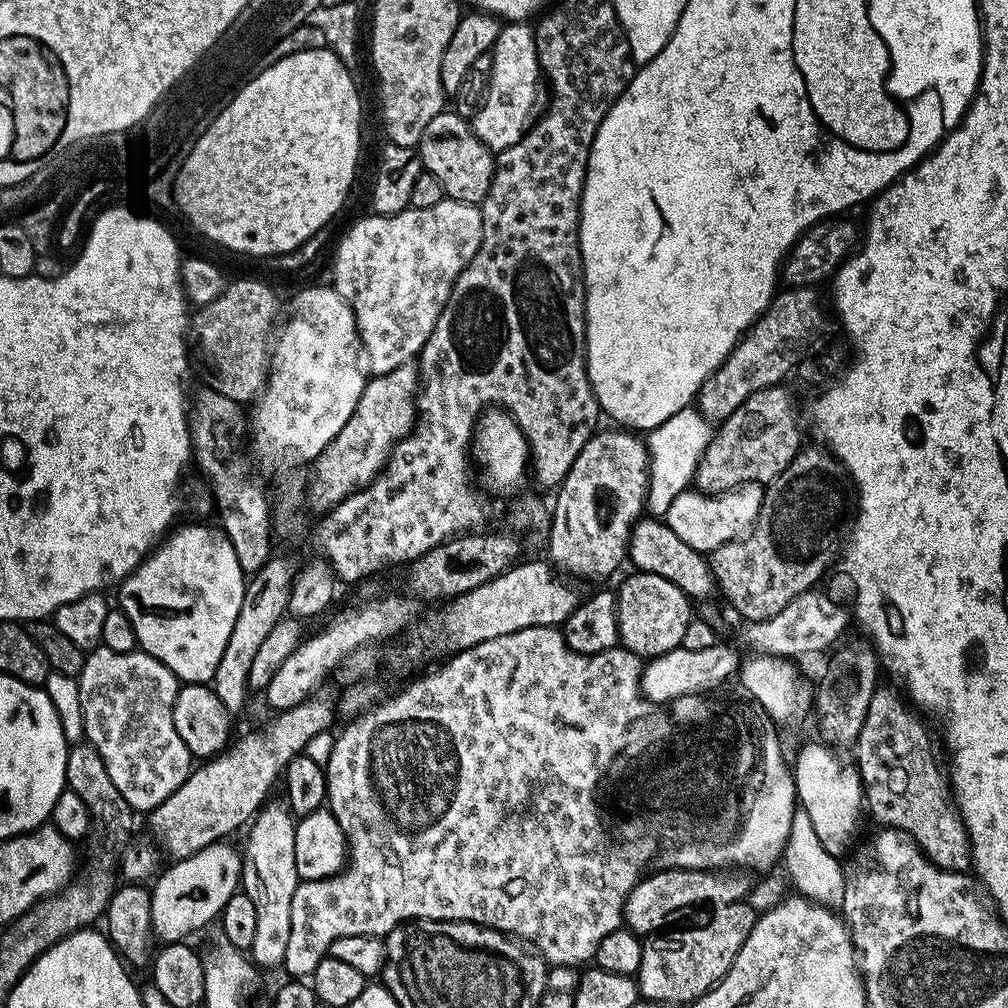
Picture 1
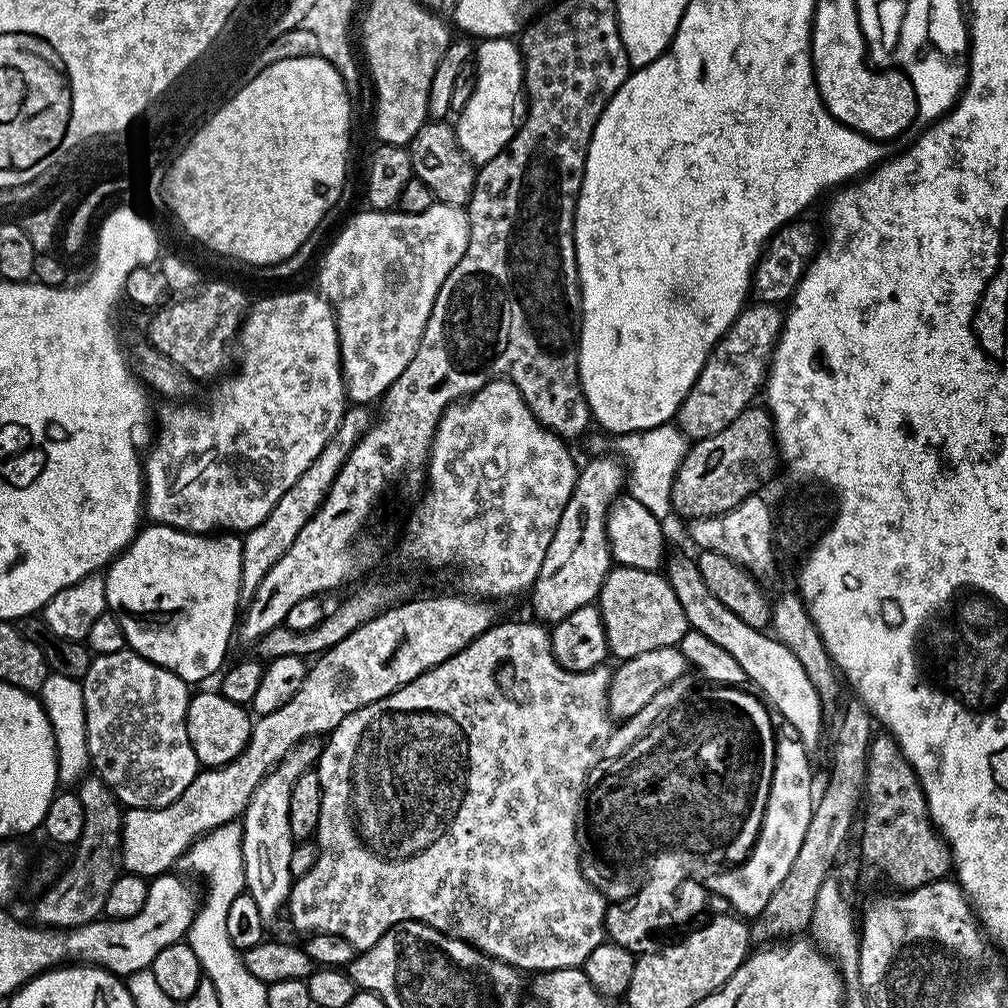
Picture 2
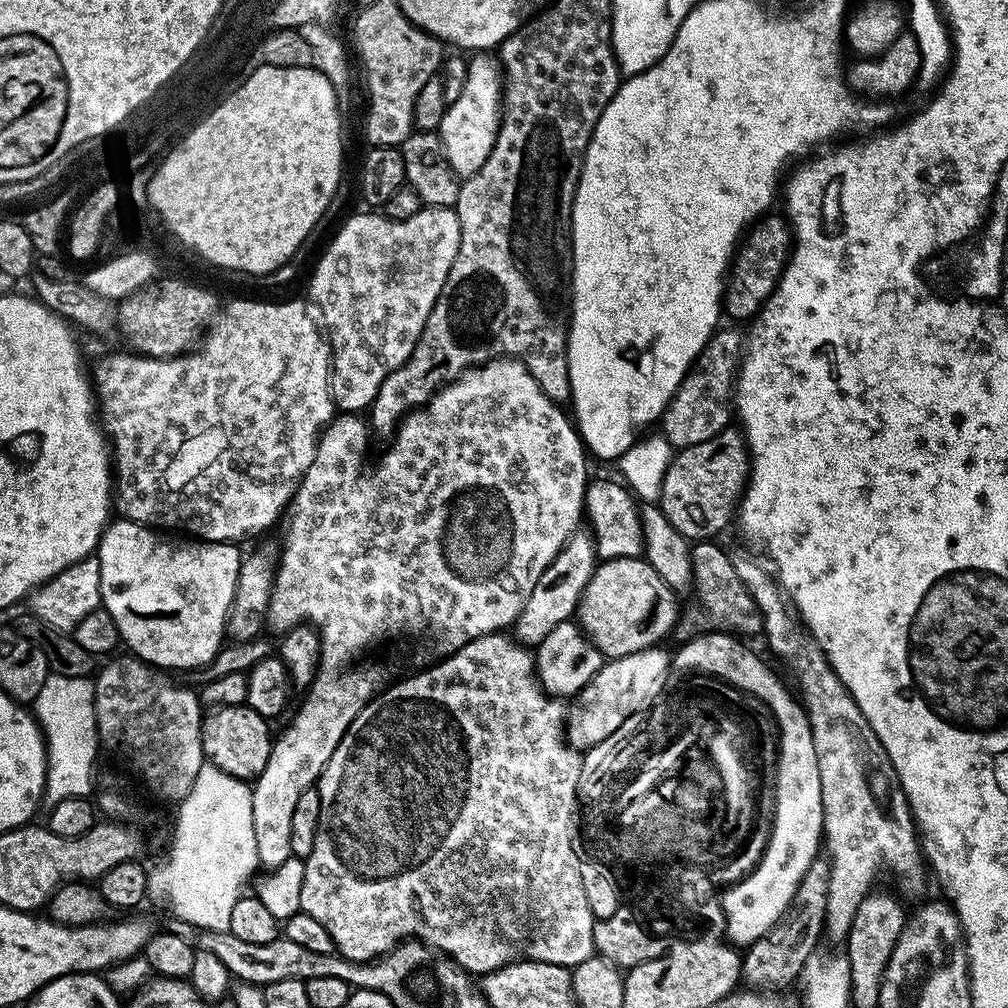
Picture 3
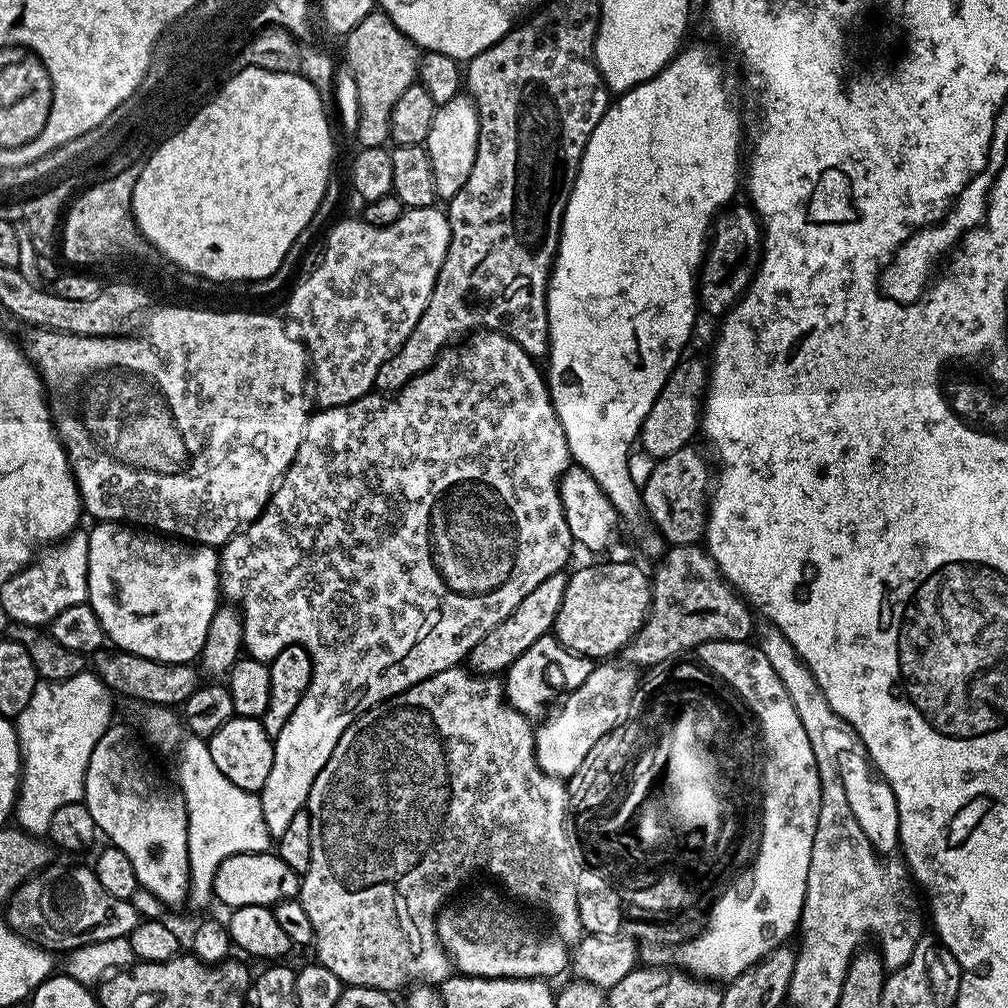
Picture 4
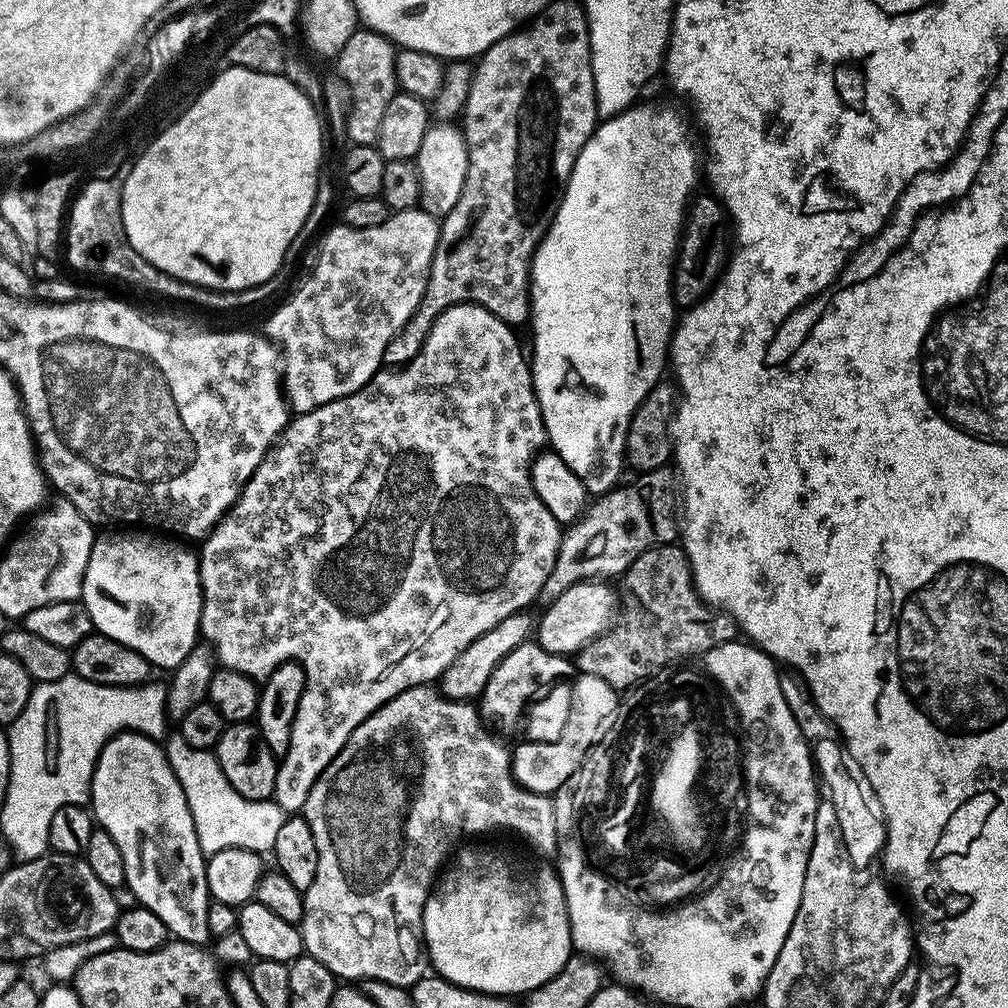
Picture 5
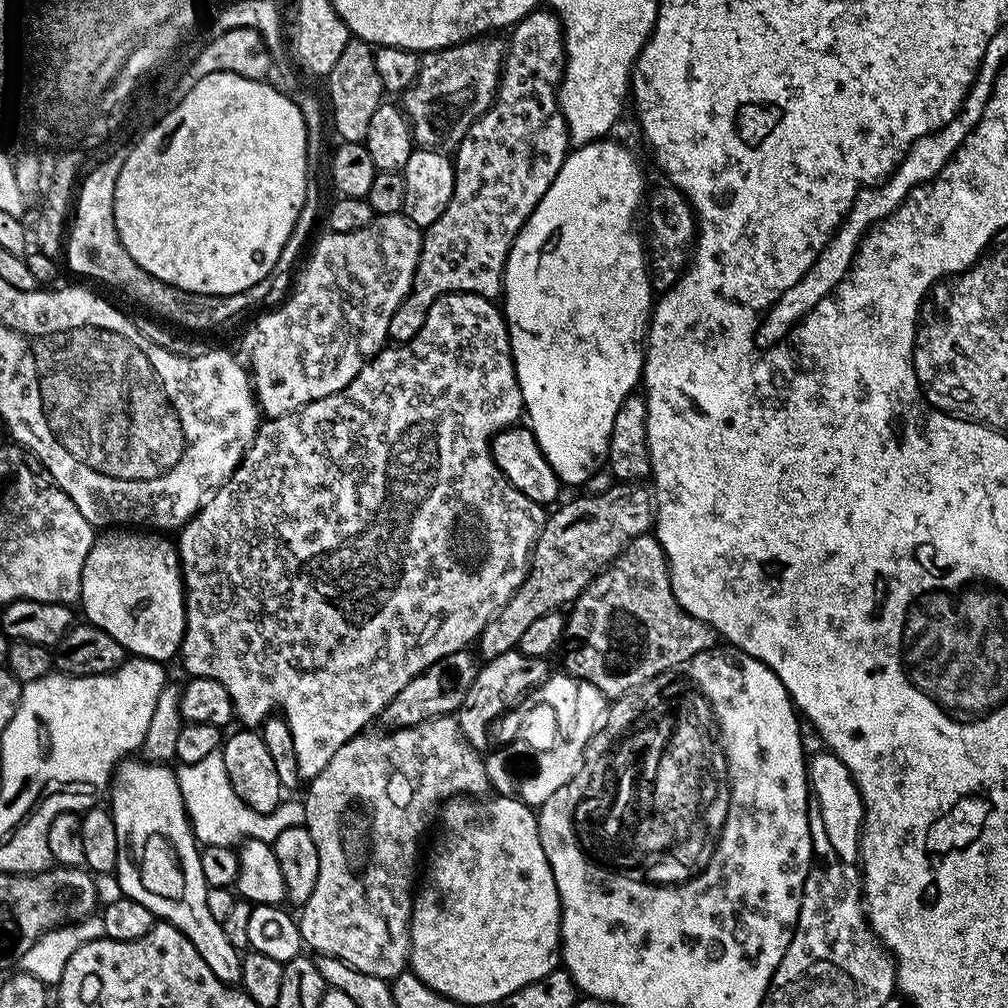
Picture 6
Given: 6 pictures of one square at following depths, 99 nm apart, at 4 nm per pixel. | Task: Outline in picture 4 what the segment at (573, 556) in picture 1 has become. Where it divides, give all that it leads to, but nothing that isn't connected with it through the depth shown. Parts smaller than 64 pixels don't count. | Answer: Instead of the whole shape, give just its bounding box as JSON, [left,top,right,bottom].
[466,571,568,674]

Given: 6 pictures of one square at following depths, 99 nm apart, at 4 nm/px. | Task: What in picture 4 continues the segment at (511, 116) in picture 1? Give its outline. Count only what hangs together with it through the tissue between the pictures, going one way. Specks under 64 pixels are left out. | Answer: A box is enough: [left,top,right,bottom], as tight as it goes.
[426,94,480,201]

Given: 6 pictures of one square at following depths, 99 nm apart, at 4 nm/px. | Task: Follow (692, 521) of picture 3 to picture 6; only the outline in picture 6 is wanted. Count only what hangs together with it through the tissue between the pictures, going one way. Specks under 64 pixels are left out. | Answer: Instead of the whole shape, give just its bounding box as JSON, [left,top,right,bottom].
[479,482,654,661]

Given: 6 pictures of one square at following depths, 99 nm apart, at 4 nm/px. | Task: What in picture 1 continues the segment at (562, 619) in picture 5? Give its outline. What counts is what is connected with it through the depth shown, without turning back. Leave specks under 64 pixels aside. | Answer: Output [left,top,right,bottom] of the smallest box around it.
[616,570,694,658]

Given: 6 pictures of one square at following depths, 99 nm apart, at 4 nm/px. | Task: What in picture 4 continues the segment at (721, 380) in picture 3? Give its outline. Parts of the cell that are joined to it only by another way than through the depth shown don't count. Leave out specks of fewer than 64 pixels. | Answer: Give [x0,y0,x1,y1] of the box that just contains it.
[639,356,710,458]

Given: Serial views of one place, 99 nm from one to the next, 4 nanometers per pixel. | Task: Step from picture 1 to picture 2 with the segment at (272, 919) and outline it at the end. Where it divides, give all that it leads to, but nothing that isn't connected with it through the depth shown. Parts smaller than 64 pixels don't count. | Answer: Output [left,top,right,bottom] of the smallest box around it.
[241,738,321,922]

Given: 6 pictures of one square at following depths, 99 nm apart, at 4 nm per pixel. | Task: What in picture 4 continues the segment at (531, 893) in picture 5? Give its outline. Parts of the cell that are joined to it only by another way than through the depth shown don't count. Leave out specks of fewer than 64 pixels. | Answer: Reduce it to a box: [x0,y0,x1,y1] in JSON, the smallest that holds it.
[436,900,570,978]

